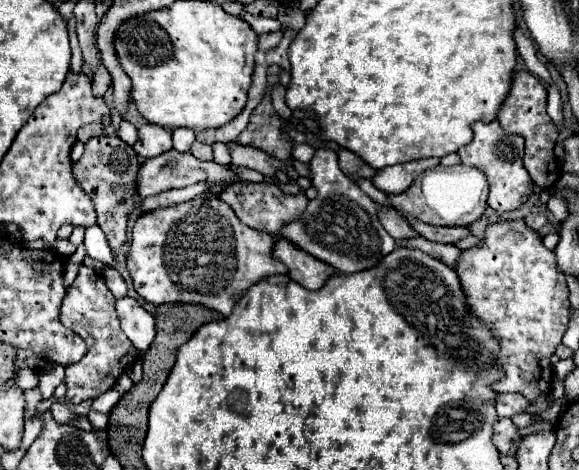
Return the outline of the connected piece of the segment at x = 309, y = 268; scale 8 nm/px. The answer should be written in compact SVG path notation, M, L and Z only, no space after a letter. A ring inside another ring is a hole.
M276 240L276 250L274 250L276 260L280 260L282 264L286 264L288 268L288 276L298 282L300 286L308 288L308 290L318 290L322 288L332 276L336 276L338 272L334 268L330 268L328 264L308 256L306 252L302 252L300 248L292 246L286 240Z

